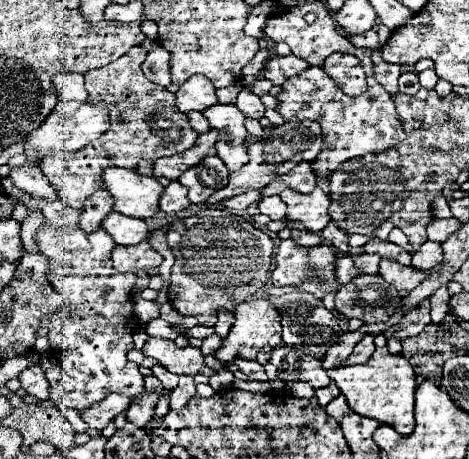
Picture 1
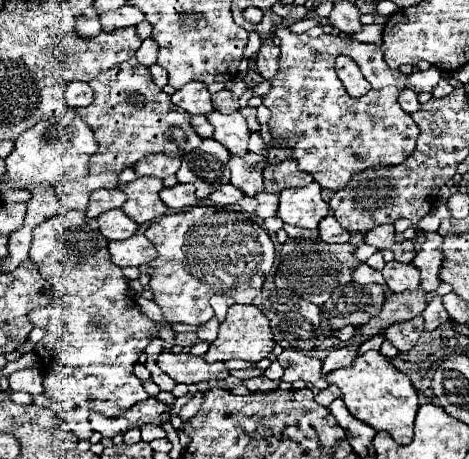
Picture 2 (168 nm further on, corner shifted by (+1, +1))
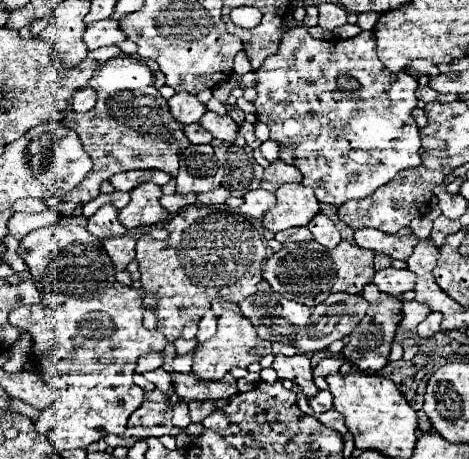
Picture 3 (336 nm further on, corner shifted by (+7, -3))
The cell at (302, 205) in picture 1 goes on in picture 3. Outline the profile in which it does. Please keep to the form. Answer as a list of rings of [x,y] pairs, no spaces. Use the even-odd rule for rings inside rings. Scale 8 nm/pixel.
[[[290,183],[276,191],[276,205],[262,217],[262,227],[278,233],[288,227],[308,225],[318,213],[318,199],[306,185]]]

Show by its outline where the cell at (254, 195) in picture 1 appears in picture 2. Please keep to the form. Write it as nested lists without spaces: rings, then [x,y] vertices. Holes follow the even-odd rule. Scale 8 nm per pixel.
[[[226,183],[226,185],[222,185],[218,191],[214,191],[208,199],[214,203],[214,205],[218,205],[218,207],[230,207],[230,205],[236,205],[240,199],[244,199],[246,195],[240,191],[240,189],[236,189],[232,183]]]

